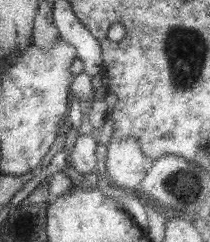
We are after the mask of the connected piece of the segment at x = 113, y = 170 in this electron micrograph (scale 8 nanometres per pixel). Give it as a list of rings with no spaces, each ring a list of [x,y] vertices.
[[[134,136],[111,138],[109,142],[106,172],[111,185],[136,193],[153,161],[146,158]]]

